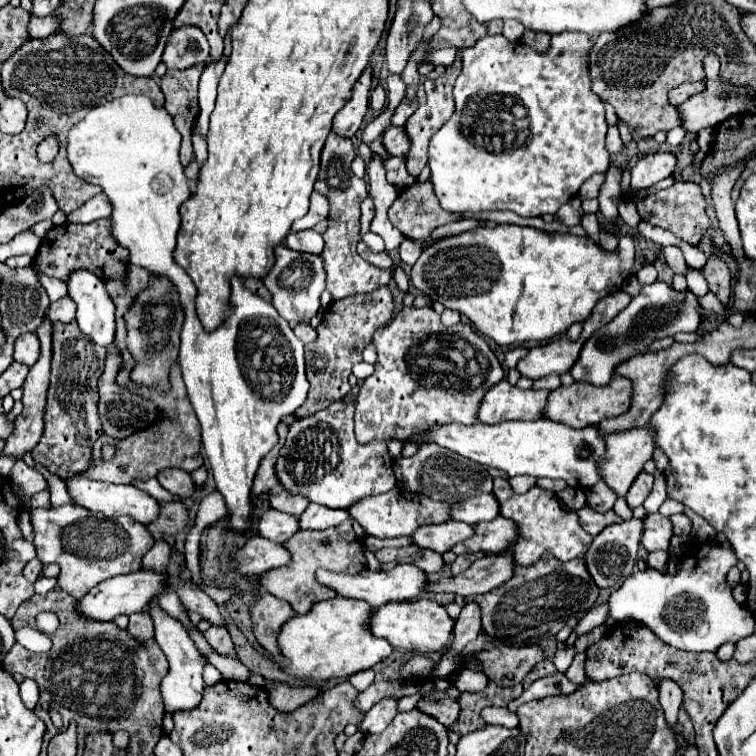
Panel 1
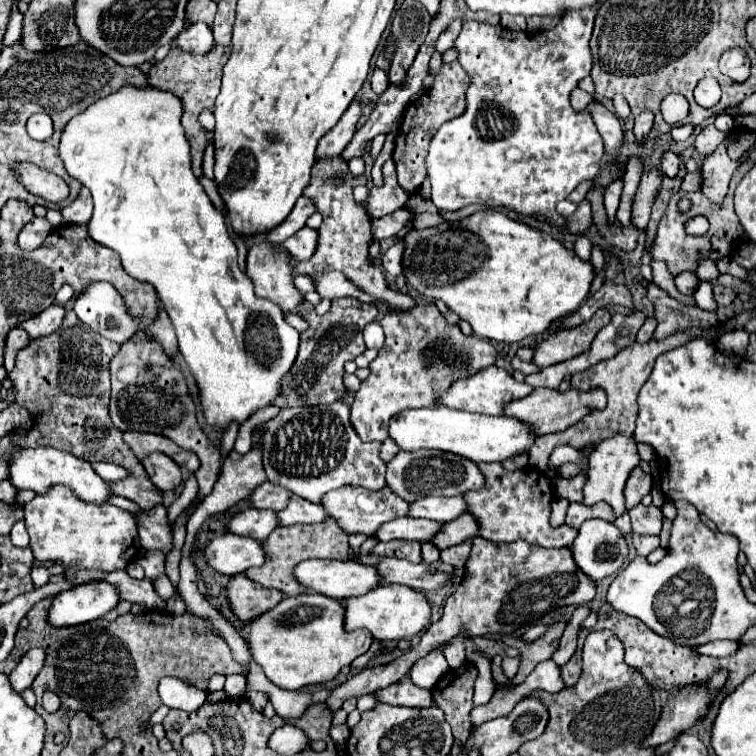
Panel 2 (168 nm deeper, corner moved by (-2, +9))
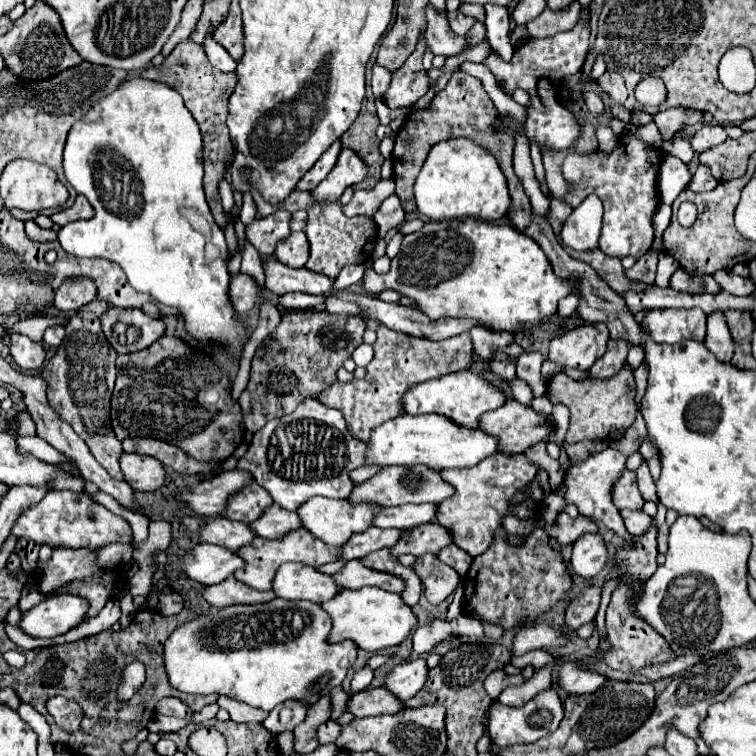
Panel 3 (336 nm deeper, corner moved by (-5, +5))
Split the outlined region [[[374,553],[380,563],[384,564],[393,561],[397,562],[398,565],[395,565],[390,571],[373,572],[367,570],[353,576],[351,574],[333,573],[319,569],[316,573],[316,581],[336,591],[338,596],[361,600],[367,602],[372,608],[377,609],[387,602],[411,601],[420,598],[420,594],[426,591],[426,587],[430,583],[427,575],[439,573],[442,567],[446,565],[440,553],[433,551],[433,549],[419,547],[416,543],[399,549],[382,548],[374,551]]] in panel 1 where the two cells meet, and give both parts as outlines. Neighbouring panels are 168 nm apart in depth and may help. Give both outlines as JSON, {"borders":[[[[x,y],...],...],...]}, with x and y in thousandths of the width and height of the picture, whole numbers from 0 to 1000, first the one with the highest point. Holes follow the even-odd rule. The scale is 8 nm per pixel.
{"borders":[[[[545,718],[538,724],[505,725],[495,729],[496,737],[505,746],[515,743],[525,743],[525,746],[548,746],[554,754],[560,754],[565,761],[575,761],[590,747],[583,733],[573,729],[573,726],[561,726],[550,718]]],[[[526,746],[516,755],[493,757],[485,754],[467,762],[422,753],[418,758],[418,769],[444,782],[447,788],[485,796],[495,806],[517,795],[550,794],[556,791],[557,784],[563,782],[563,776],[569,771],[565,758],[550,751],[548,746]]]]}

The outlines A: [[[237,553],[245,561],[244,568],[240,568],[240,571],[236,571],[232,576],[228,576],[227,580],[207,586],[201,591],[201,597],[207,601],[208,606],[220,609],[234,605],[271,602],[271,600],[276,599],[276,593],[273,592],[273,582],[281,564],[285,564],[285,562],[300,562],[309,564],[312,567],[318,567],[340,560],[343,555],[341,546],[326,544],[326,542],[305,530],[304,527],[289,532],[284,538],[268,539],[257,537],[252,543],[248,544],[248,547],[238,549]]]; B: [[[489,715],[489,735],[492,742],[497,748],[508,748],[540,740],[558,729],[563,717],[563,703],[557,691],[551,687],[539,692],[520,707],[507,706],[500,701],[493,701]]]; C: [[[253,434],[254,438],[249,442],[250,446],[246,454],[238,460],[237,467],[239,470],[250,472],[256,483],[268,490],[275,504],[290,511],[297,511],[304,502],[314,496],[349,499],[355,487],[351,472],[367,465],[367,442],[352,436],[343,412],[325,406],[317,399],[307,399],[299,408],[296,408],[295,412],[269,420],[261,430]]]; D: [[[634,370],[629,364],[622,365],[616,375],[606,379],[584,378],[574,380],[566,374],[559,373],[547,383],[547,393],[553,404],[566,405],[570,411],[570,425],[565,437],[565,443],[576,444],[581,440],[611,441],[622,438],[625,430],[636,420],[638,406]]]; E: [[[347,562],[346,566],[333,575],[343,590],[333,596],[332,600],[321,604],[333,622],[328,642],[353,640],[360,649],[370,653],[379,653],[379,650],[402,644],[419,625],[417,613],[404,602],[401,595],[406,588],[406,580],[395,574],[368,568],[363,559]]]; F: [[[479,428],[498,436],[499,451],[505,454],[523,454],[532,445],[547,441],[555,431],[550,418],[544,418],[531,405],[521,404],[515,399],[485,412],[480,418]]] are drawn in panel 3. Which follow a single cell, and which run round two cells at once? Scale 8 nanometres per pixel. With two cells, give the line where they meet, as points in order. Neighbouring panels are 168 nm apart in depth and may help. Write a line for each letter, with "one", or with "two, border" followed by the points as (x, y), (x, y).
A: two, border (232, 575), (251, 587), (272, 591)
B: one
C: one
D: one
E: two, border (343, 589), (345, 587), (355, 589), (365, 586), (376, 586), (400, 593)
F: one

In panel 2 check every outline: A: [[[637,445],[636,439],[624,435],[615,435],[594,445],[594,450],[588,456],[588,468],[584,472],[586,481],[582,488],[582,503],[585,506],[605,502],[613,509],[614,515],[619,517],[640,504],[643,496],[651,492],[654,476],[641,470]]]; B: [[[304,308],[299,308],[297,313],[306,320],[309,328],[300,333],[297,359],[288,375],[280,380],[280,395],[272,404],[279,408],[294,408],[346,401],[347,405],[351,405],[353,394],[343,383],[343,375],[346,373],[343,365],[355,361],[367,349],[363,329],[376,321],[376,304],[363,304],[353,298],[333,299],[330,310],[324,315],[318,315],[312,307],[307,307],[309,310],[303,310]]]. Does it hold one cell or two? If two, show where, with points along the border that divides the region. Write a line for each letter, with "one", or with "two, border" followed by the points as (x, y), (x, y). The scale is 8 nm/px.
A: two, border (638, 465), (628, 474), (623, 486), (624, 506), (627, 510)
B: one

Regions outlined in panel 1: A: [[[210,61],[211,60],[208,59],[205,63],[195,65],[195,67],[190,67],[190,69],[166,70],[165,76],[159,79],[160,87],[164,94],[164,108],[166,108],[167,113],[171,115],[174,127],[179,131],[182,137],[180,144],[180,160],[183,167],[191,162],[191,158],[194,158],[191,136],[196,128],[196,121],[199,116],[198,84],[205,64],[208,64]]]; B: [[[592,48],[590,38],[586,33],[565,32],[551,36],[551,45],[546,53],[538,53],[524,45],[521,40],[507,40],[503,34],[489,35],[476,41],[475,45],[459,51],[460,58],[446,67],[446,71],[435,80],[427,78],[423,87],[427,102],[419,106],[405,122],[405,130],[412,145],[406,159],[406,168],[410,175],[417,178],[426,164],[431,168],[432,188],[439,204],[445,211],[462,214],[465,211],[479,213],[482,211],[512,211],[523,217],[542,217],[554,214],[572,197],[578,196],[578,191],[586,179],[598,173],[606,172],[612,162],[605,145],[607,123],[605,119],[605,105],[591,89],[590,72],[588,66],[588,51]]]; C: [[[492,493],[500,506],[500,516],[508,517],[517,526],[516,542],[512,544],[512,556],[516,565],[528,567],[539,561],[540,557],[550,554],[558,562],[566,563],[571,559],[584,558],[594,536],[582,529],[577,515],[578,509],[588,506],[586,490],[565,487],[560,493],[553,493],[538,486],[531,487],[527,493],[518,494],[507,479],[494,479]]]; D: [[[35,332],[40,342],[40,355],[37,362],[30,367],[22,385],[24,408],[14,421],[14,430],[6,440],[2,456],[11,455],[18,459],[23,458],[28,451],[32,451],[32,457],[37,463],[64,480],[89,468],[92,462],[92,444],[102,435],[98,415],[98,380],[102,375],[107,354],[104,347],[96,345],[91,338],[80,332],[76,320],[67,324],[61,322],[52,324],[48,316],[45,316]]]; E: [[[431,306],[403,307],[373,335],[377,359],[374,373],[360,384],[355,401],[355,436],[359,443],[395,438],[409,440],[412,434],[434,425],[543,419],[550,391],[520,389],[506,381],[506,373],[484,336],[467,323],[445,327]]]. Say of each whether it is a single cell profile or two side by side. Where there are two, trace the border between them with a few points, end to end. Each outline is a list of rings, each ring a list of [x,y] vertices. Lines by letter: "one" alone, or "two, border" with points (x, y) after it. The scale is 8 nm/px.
A: one
B: two, border (460, 56), (461, 68), (451, 92), (454, 111), (430, 138), (427, 148), (428, 162)
C: two, border (557, 494), (559, 502), (564, 507), (576, 512)
D: two, border (53, 324), (43, 429), (32, 450)
E: two, border (504, 379), (492, 385), (483, 395), (477, 413), (477, 418), (480, 421)

